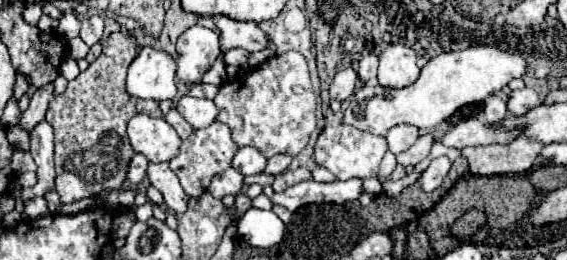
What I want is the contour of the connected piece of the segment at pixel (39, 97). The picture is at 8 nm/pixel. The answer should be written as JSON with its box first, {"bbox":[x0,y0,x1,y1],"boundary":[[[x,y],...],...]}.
{"bbox":[20,82,54,130],"boundary":[[[50,82],[50,86],[42,86],[42,90],[34,92],[30,108],[22,114],[20,126],[26,130],[32,130],[40,120],[44,120],[50,98],[54,98],[54,82]]]}

